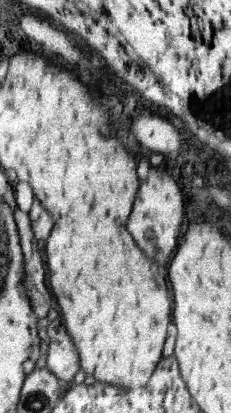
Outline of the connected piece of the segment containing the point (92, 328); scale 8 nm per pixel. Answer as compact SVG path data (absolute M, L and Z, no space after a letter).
M80 205L76 207L74 211L70 211L70 215L64 215L62 219L58 219L58 227L54 227L54 233L50 235L50 239L46 239L43 245L46 249L42 252L44 255L44 264L47 272L47 286L50 293L55 299L55 307L60 313L60 323L64 323L64 329L68 331L68 335L72 337L75 343L76 349L80 356L80 367L82 371L87 375L94 375L97 382L111 383L114 387L122 387L124 391L130 391L134 387L148 386L149 379L156 369L156 365L159 365L158 361L161 361L162 347L164 347L164 341L166 341L168 325L170 324L170 317L172 317L172 299L168 295L168 285L166 285L166 275L160 271L160 267L154 263L154 259L148 259L134 243L134 239L130 233L128 233L126 223L122 225L118 219L118 211L110 211L106 209L104 205Z

